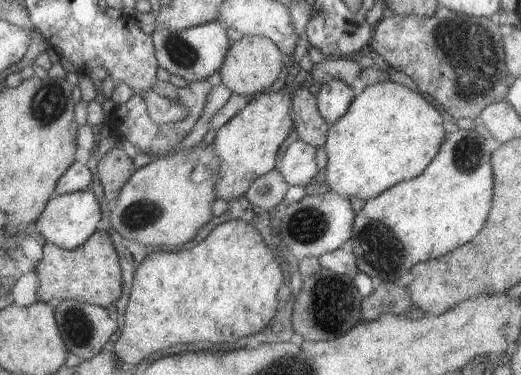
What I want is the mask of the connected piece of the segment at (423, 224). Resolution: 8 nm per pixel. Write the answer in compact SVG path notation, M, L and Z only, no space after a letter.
M459 128L454 133L446 133L436 156L417 177L400 181L376 196L367 198L364 205L354 215L350 242L355 256L357 270L370 278L378 276L385 285L408 272L413 264L452 252L470 238L478 234L488 216L492 193L493 174L491 152L499 142L484 138L474 130Z

